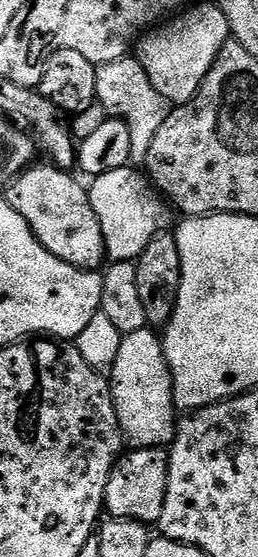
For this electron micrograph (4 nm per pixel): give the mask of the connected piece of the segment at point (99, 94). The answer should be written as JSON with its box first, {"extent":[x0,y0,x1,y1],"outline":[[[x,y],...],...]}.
{"extent":[96,56,168,163],"outline":[[[127,56],[98,66],[96,101],[106,109],[107,115],[120,118],[128,124],[132,132],[131,163],[145,163],[148,148],[156,137],[156,132],[160,132],[160,124],[164,124],[166,119],[168,103],[160,96],[160,92],[156,92],[156,88],[152,88],[152,80],[148,80],[148,72],[144,72],[137,57]]]}

